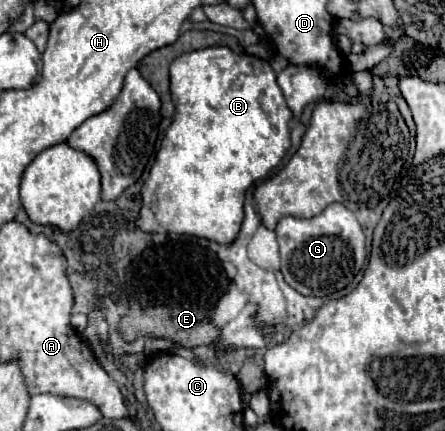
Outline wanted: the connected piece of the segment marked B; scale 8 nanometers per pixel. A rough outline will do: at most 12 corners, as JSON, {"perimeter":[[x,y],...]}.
{"perimeter":[[269,62],[169,74],[175,118],[137,226],[231,244],[291,146]]}

